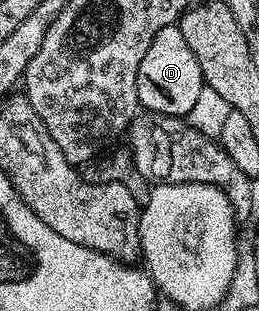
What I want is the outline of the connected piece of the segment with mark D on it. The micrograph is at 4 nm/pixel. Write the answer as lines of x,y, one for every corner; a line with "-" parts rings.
178,25
160,29
160,33
152,37
152,45
148,45
148,53
144,53
138,73
139,104
156,115
189,116
204,86
200,61
192,57
192,49
188,49
188,41
184,41
184,33

